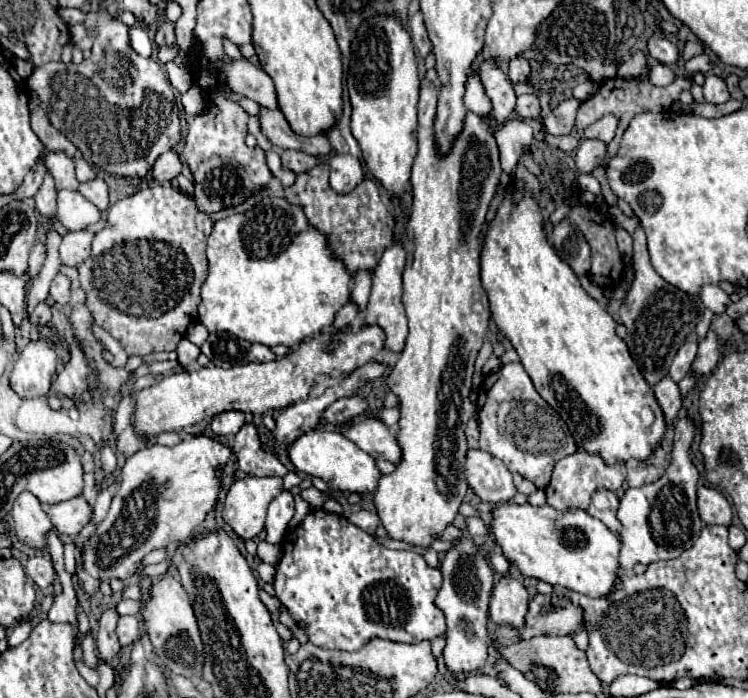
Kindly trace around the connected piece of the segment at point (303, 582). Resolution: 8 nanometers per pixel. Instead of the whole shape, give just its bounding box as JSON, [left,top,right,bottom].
[275,510,445,650]

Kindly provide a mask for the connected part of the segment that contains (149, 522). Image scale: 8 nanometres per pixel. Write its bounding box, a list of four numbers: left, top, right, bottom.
[85,436,231,578]

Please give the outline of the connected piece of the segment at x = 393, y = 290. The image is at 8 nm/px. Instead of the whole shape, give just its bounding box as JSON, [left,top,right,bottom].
[365,242,407,352]

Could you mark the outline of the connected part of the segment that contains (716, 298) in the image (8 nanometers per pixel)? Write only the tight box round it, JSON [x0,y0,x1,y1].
[699,286,731,314]

